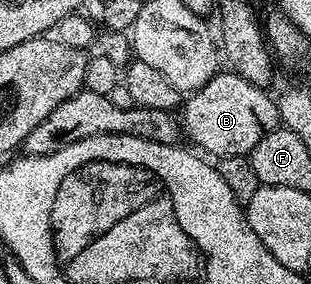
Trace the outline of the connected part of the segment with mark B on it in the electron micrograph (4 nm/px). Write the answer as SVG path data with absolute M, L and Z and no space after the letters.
M231 70L219 71L210 82L185 99L180 112L183 135L200 146L201 151L210 152L216 158L249 155L265 134L280 124L279 105L268 94Z

